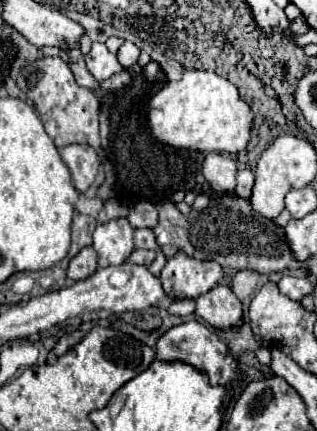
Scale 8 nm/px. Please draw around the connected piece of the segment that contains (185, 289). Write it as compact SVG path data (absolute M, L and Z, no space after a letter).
M177 251L161 271L163 289L171 299L199 297L223 279L223 269L215 261L191 259L187 253Z

